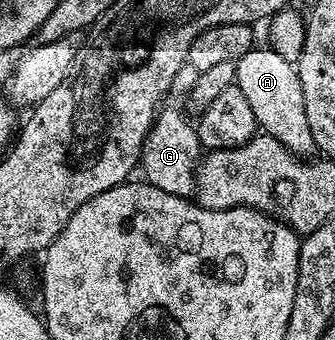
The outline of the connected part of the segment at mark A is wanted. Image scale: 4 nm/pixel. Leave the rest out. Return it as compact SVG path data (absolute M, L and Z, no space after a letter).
M258 45L238 59L234 78L240 93L244 93L249 107L252 108L252 117L256 117L259 128L265 134L276 137L276 141L280 141L280 145L284 145L294 155L310 157L318 151L311 126L308 125L304 88L295 64L280 57L280 53L276 53L269 46Z

